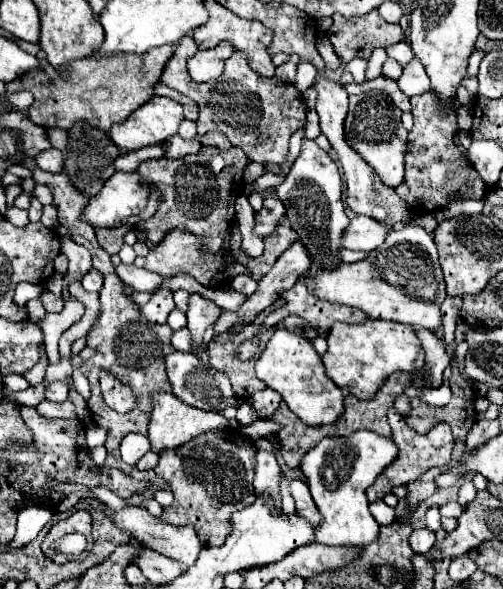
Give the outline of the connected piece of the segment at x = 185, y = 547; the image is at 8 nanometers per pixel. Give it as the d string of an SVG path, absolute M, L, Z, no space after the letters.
M127 506L127 508L123 508L123 510L111 512L109 516L113 516L113 520L119 524L119 528L129 530L129 532L133 534L133 538L139 540L143 546L155 548L155 550L161 552L163 556L167 556L167 558L171 558L171 560L177 560L177 562L181 562L183 566L191 566L191 564L197 560L199 552L205 548L205 546L199 542L195 530L193 530L191 526L173 526L173 524L167 524L167 522L163 522L163 520L159 520L159 518L155 518L155 516L151 516L145 508Z

